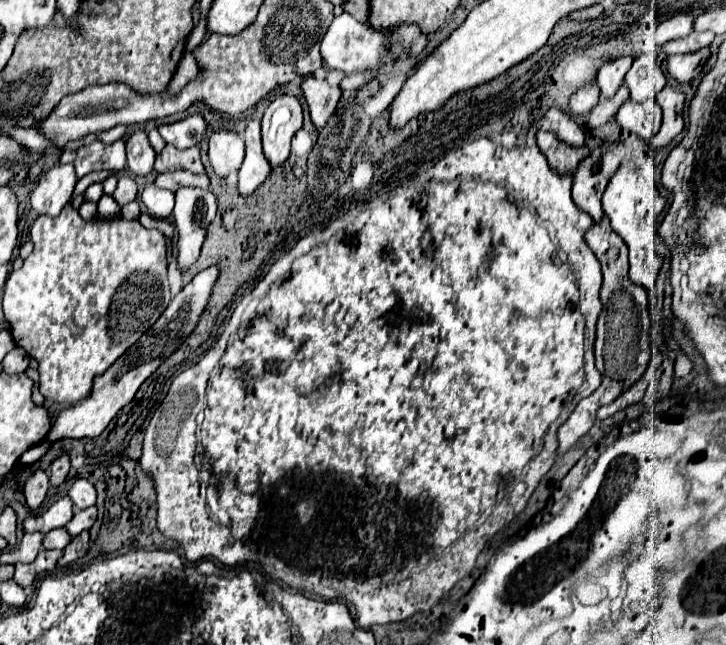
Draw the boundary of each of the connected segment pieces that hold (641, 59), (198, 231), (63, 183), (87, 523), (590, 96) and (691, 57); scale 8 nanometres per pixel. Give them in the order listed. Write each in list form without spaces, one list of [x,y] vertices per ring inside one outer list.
[[[638,55],[630,71],[626,73],[624,85],[630,89],[630,99],[636,103],[644,103],[646,99],[656,97],[666,85],[666,77],[660,65],[656,63],[656,55]]]
[[[180,187],[176,191],[174,229],[178,233],[176,269],[186,273],[200,257],[208,225],[214,221],[218,201],[210,189]]]
[[[54,165],[50,171],[46,171],[34,193],[30,195],[32,209],[38,215],[50,215],[56,217],[70,201],[74,185],[76,185],[76,173],[74,167],[68,165]]]
[[[88,507],[88,509],[82,509],[82,511],[76,511],[72,521],[66,525],[66,531],[76,537],[80,535],[84,529],[90,529],[96,521],[96,507]]]
[[[596,83],[578,89],[570,97],[570,111],[572,111],[572,115],[584,119],[592,111],[592,107],[596,107],[598,99],[600,99],[600,91],[598,91],[598,85]]]
[[[708,47],[696,53],[672,55],[668,57],[668,75],[674,77],[678,83],[690,83],[696,75],[700,75],[700,69],[708,61],[708,57],[710,57]]]

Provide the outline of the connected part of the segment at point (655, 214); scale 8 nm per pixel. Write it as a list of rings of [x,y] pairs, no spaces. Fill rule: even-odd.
[[[642,157],[642,163],[638,163],[636,167],[622,163],[616,175],[610,179],[602,197],[602,207],[612,221],[612,229],[624,239],[624,243],[630,249],[630,281],[648,289],[652,309],[656,307],[654,277],[659,273],[663,263],[662,257],[656,253],[656,243],[659,238],[658,219],[664,211],[664,205],[666,201],[658,195],[656,189],[654,157]]]

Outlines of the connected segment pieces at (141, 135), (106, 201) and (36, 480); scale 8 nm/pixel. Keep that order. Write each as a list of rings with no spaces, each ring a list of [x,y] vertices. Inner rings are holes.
[[[134,129],[132,135],[128,135],[126,153],[128,153],[128,169],[134,175],[148,175],[154,171],[156,153],[150,147],[148,137],[142,129]]]
[[[102,195],[98,201],[98,219],[118,219],[120,207],[112,195]]]
[[[36,471],[24,485],[24,497],[26,497],[26,505],[30,509],[38,509],[48,493],[48,475],[44,471]]]

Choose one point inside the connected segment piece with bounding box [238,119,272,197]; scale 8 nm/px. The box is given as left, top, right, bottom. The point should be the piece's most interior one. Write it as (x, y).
(255, 170)

